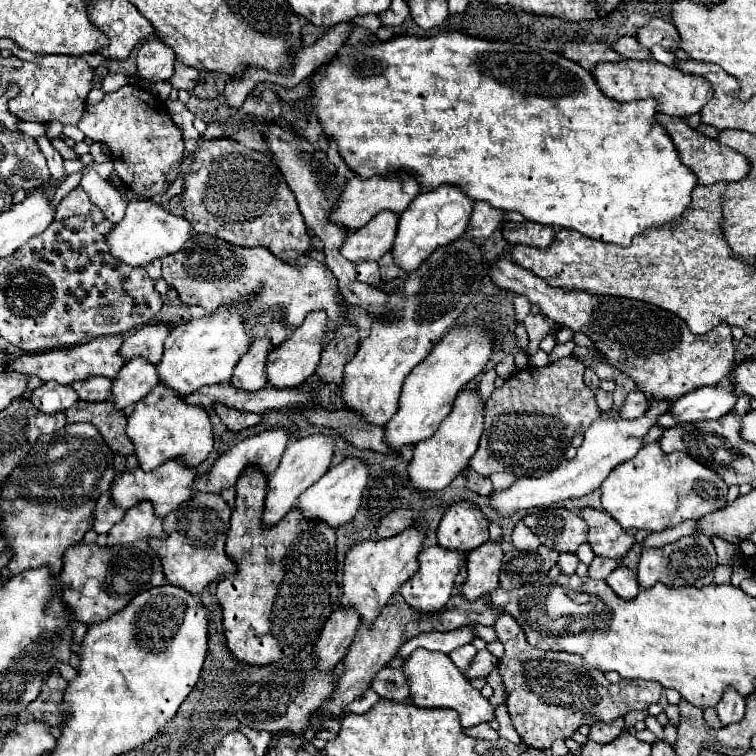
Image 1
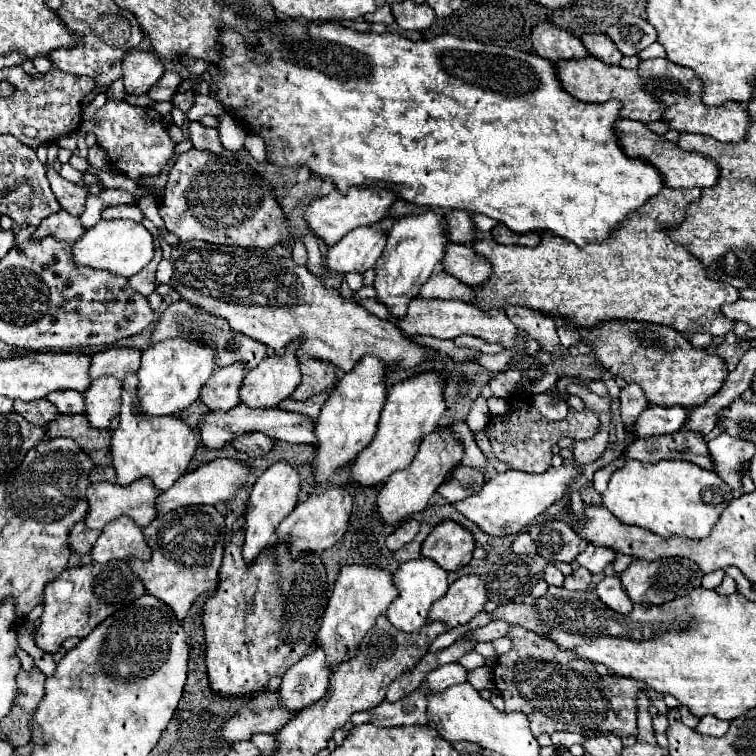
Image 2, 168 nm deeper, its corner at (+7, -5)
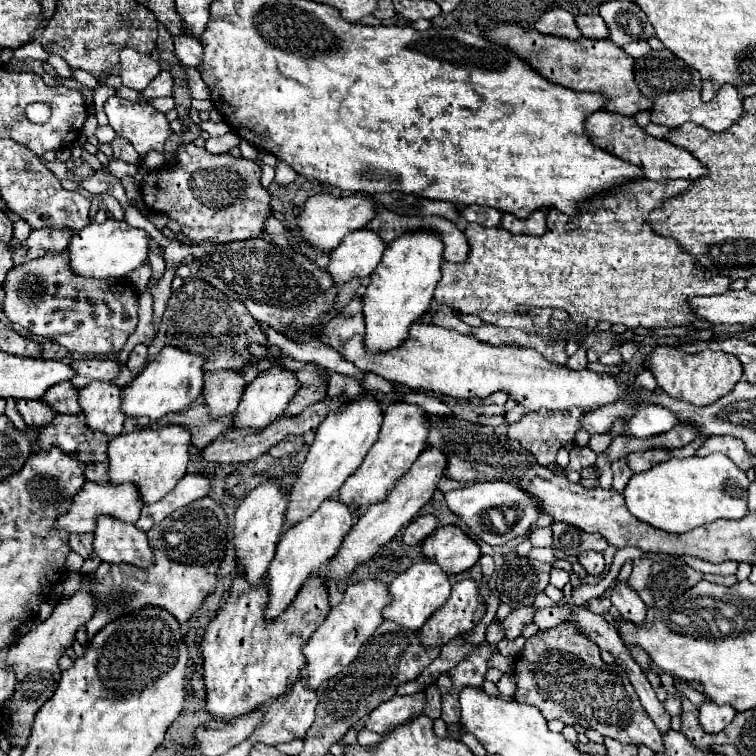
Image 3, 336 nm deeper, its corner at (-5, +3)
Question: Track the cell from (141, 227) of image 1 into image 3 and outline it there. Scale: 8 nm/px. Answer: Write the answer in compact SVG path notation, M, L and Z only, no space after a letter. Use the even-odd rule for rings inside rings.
M106 220L104 224L90 222L80 232L72 234L68 244L68 264L70 270L84 278L124 278L132 270L144 264L148 258L150 236L144 230L132 228L126 222Z

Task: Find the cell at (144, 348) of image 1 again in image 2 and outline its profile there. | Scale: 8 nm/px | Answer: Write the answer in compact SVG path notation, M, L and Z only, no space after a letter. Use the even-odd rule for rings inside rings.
M106 348L102 352L96 352L90 366L92 380L112 374L116 378L124 378L126 374L136 374L140 368L140 356L142 352L138 348Z

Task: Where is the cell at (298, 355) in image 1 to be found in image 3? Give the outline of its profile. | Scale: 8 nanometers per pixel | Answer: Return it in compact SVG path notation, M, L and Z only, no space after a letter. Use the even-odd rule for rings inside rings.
M274 366L246 386L232 424L236 428L266 428L276 416L284 416L294 392L298 392L294 372Z

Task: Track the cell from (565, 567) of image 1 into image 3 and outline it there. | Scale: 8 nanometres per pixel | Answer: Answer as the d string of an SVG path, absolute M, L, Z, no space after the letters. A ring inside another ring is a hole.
M554 568L554 570L550 572L550 584L556 586L558 590L562 590L568 582L570 582L570 574L568 574L566 570L556 570L556 568Z

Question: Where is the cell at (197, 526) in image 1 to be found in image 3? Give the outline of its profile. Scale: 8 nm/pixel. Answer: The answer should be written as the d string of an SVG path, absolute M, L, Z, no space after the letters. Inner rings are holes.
M204 496L156 524L148 532L148 544L154 552L154 566L134 568L126 564L100 564L96 572L88 576L90 594L96 600L96 612L86 624L88 642L104 628L104 624L110 624L110 620L148 606L164 608L172 612L180 624L186 622L216 588L216 570L228 544L228 516L220 504Z

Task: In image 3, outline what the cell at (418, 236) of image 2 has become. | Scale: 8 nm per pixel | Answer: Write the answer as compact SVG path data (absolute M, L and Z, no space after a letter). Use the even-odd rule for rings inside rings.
M428 230L406 232L386 246L384 256L370 276L370 284L362 296L362 312L366 322L364 346L368 352L386 352L400 346L408 338L410 326L428 312L434 288L440 280L444 244L440 236Z

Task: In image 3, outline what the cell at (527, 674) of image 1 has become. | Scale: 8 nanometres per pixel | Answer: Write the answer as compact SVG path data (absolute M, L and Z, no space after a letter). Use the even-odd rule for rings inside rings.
M560 624L550 630L540 630L528 638L516 658L516 702L536 706L546 720L558 718L568 726L582 726L600 732L612 740L634 746L648 746L660 754L662 734L644 712L624 668L606 664L592 640L588 640L576 624Z

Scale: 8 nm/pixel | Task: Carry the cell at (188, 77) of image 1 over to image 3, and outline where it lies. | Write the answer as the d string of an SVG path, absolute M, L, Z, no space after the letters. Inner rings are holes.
M160 72L146 90L140 92L142 100L152 100L152 98L160 98L160 96L172 96L172 76L168 72Z

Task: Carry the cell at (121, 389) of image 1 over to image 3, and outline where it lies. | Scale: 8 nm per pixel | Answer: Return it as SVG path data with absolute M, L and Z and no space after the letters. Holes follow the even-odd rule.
M90 382L88 386L84 386L80 392L78 392L78 404L82 408L82 414L86 416L86 424L88 428L92 430L98 430L98 432L104 432L106 436L118 436L122 432L122 426L124 426L124 414L120 410L120 404L122 404L122 398L120 398L120 388L114 386L112 382Z

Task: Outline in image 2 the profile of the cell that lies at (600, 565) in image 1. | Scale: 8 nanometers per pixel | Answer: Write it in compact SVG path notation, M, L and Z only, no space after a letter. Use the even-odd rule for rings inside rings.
M578 568L572 576L566 576L564 588L568 588L568 590L586 590L590 586L590 580L592 580L592 572L588 572L586 568Z

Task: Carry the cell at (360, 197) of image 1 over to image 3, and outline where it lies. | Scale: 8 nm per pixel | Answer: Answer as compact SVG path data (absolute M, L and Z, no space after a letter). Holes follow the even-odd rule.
M316 194L312 198L306 200L306 204L302 206L302 212L296 218L296 228L300 230L302 240L322 252L330 252L332 248L336 248L342 238L352 232L352 230L360 230L364 228L364 224L368 224L374 216L374 202L368 200L364 194L354 194L348 198L336 198L332 194Z

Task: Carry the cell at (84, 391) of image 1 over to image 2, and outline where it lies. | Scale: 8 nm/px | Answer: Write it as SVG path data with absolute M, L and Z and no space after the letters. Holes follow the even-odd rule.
M64 390L64 392L52 392L46 396L60 414L82 414L84 412L84 394L76 390Z

